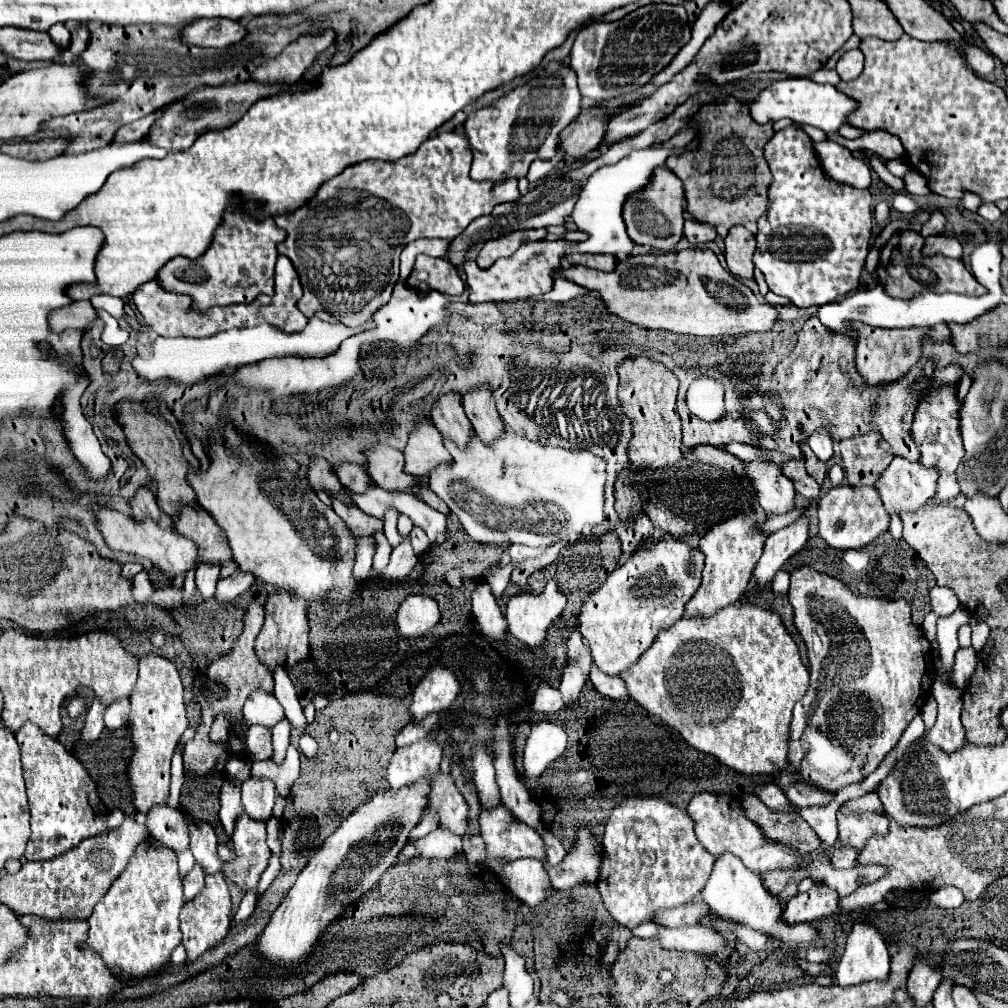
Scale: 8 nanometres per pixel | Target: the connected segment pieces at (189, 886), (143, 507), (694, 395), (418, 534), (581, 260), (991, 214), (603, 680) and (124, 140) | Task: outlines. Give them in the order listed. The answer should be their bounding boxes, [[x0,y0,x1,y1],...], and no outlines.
[[184,864,204,902],[130,488,160,522],[686,376,724,420],[410,526,430,556],[568,254,616,272],[978,202,1000,222],[592,664,630,700],[112,114,156,144]]

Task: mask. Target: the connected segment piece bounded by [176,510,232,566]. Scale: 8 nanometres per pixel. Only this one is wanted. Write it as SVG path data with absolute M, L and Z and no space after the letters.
M182 510L178 518L178 534L190 538L200 548L200 560L224 566L232 562L232 550L222 528L206 510Z

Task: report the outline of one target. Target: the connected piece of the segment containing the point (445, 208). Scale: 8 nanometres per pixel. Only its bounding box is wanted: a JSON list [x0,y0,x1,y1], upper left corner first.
[274,132,520,328]

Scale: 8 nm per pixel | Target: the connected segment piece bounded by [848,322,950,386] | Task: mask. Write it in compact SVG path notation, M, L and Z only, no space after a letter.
M850 324L848 334L856 340L856 370L870 386L894 382L910 372L910 368L922 356L922 338L930 338L932 342L944 342L950 338L950 330L946 324L938 324L936 328L906 328L906 330L882 330L866 324Z

